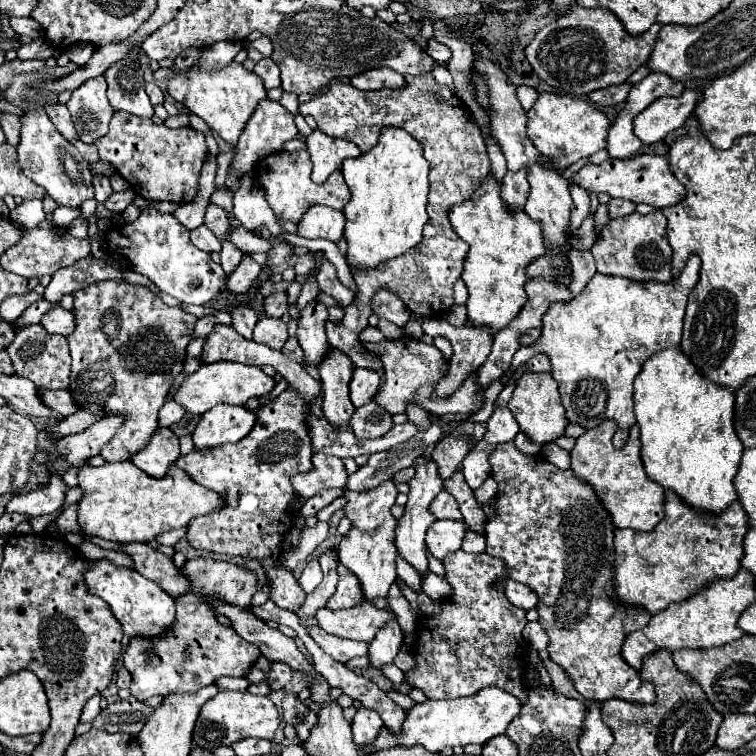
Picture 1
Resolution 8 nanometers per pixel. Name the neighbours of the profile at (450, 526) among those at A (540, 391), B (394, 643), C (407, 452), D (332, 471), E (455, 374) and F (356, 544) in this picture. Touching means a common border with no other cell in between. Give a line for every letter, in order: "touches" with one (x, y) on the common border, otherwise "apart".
A: apart
B: apart
C: apart
D: apart
E: apart
F: apart

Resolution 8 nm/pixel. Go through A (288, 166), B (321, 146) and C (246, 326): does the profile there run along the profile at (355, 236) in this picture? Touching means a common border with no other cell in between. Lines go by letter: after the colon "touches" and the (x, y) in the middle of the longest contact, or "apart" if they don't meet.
A: touches (348, 188)
B: touches (349, 157)
C: apart

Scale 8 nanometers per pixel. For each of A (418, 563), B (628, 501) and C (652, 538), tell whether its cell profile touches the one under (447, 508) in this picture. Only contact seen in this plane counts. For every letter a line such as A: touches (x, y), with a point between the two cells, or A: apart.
A: touches (430, 505)
B: apart
C: apart

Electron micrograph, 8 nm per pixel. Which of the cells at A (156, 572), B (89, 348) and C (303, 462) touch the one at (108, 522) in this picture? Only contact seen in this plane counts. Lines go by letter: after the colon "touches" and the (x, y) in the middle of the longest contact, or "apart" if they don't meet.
A: touches (134, 541)
B: touches (118, 461)
C: touches (206, 488)

